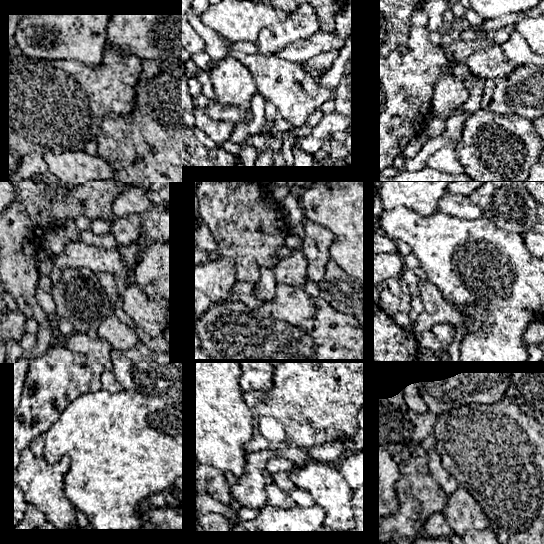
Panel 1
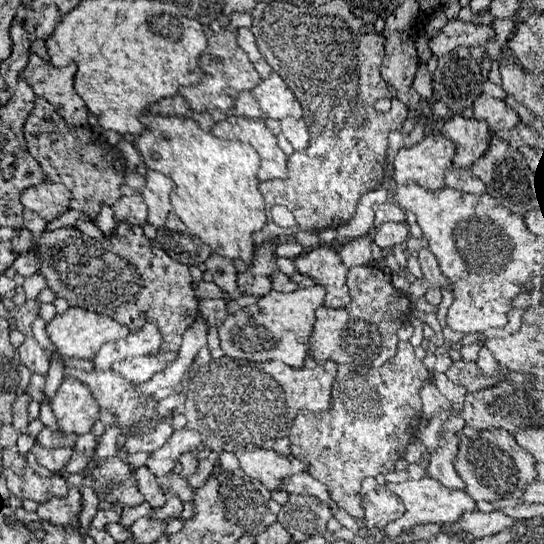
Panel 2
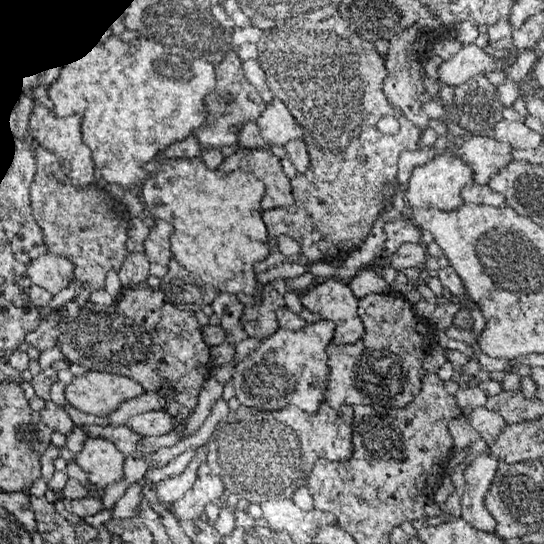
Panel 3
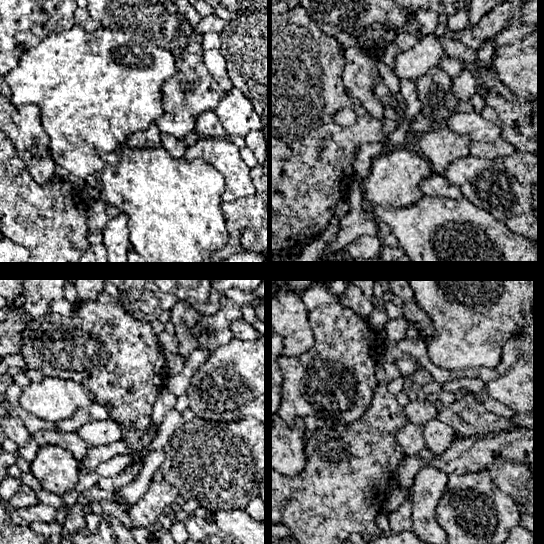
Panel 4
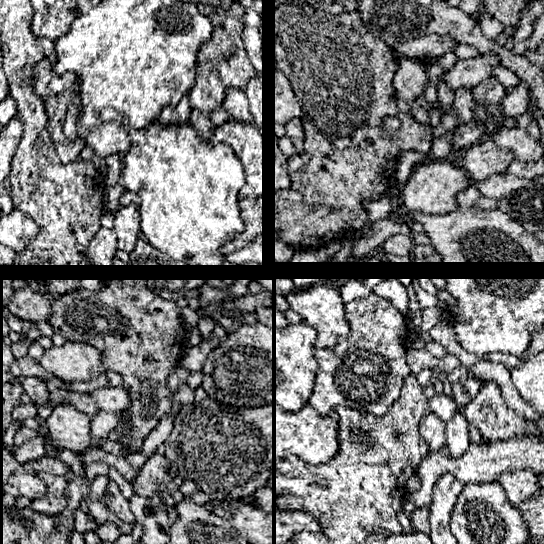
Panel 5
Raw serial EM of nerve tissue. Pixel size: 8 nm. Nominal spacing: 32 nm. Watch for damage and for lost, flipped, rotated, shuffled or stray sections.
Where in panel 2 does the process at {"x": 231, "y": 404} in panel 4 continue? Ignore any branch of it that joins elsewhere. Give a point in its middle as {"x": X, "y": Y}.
{"x": 276, "y": 330}

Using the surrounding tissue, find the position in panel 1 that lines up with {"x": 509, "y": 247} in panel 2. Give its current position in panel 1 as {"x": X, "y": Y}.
{"x": 512, "y": 270}

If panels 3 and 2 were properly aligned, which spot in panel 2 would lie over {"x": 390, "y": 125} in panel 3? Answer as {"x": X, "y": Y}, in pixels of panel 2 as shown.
{"x": 382, "y": 106}

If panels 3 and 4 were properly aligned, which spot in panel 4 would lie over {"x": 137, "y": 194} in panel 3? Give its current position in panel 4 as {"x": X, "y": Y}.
{"x": 96, "y": 183}

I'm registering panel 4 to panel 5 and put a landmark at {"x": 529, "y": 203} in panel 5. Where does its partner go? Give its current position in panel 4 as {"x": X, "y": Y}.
{"x": 495, "y": 186}

